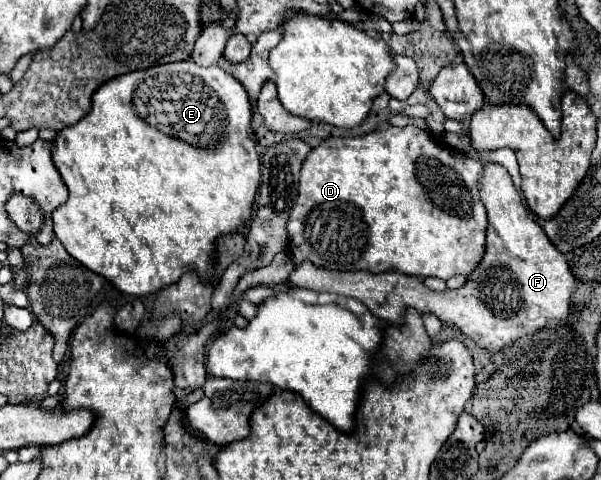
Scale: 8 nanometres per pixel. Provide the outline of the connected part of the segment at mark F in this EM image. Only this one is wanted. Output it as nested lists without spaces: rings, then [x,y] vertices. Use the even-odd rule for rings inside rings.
[[[488,163],[484,167],[482,181],[480,181],[480,195],[482,195],[482,203],[486,205],[486,211],[488,211],[486,253],[484,253],[480,265],[474,269],[474,273],[470,273],[466,277],[468,281],[460,289],[454,289],[454,291],[446,289],[446,291],[436,293],[436,291],[430,291],[418,277],[410,277],[410,275],[402,275],[402,273],[394,273],[394,271],[380,273],[380,275],[374,275],[370,271],[354,271],[354,273],[326,271],[326,269],[316,269],[316,265],[312,265],[310,261],[306,261],[304,265],[300,265],[298,269],[294,269],[290,273],[290,283],[294,287],[304,287],[304,289],[312,289],[312,291],[330,291],[336,295],[354,297],[354,299],[362,301],[370,309],[372,315],[376,315],[378,319],[384,319],[392,325],[404,325],[404,313],[408,309],[416,309],[422,315],[424,313],[436,315],[442,323],[446,323],[448,327],[470,337],[478,347],[482,347],[486,351],[498,353],[506,347],[512,347],[518,339],[532,335],[532,333],[540,331],[542,327],[546,327],[548,321],[566,319],[570,315],[572,293],[576,291],[576,279],[570,271],[566,255],[552,245],[552,241],[546,237],[546,233],[542,233],[542,227],[538,225],[538,221],[534,221],[530,217],[530,211],[524,207],[520,193],[514,189],[512,179],[502,165]]]

